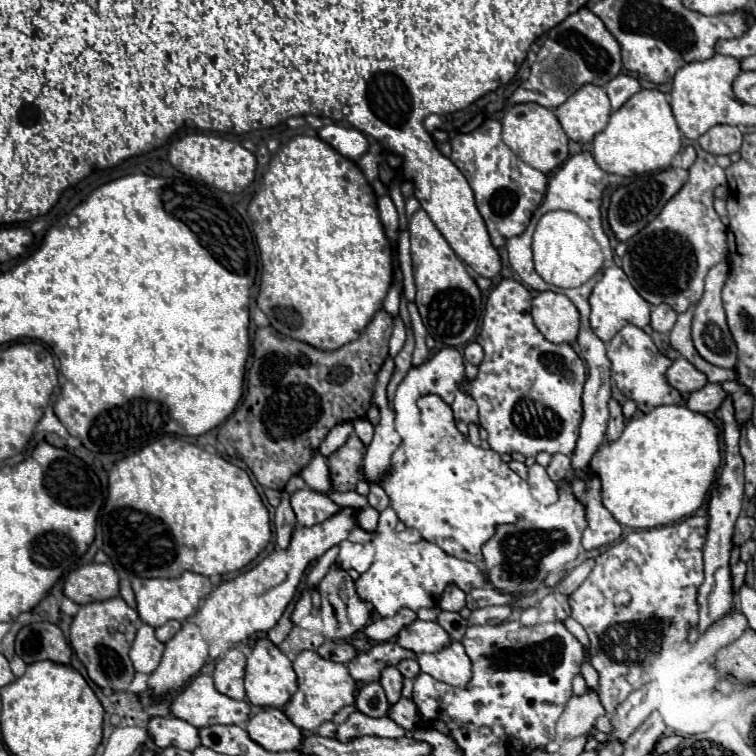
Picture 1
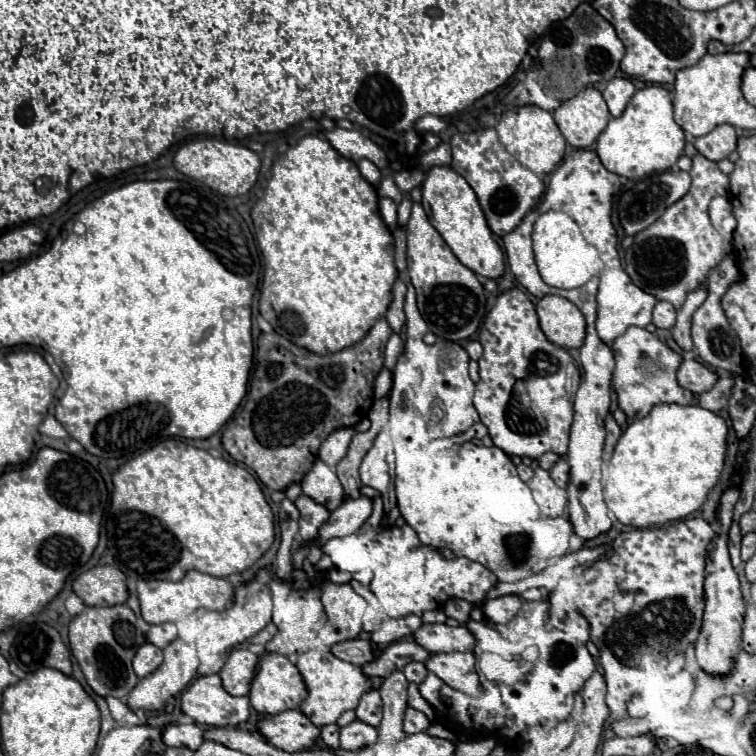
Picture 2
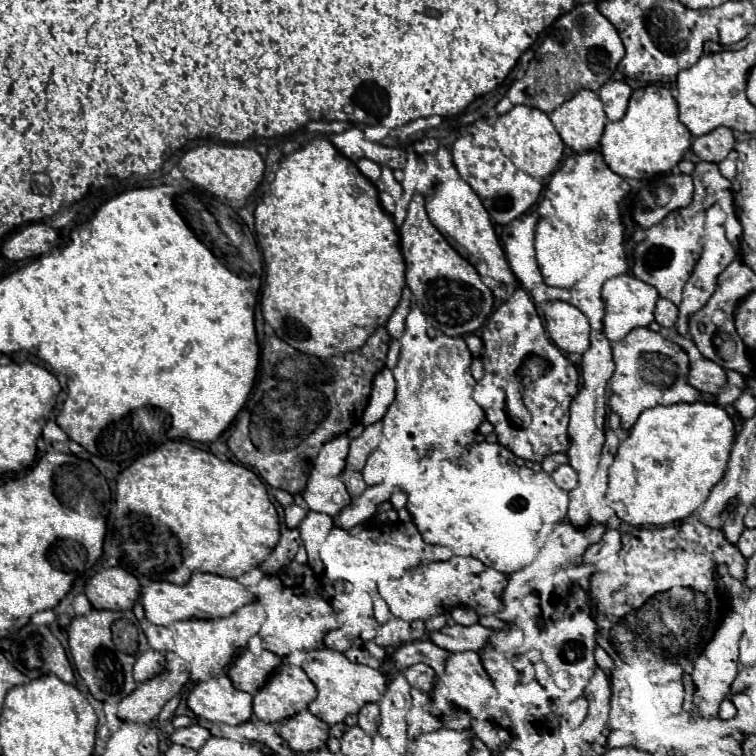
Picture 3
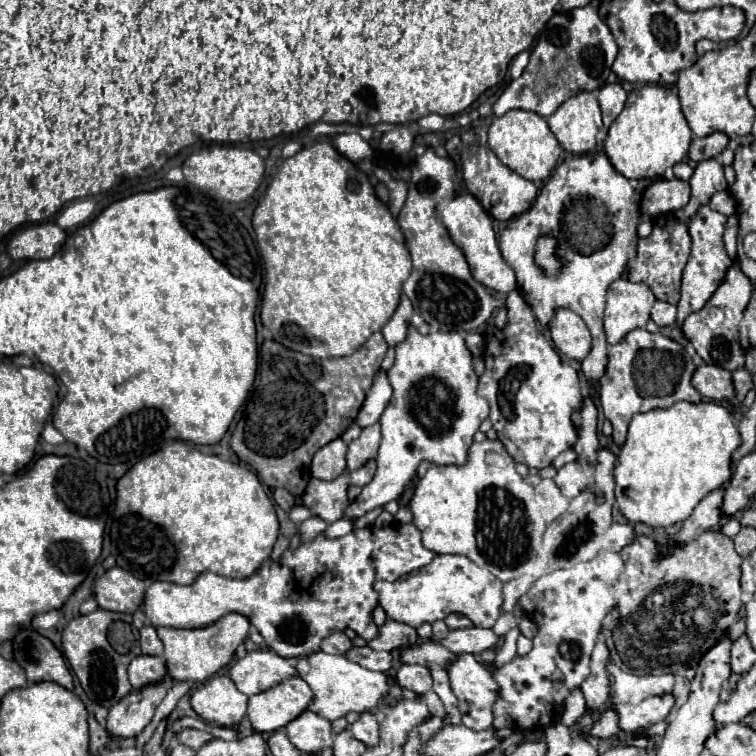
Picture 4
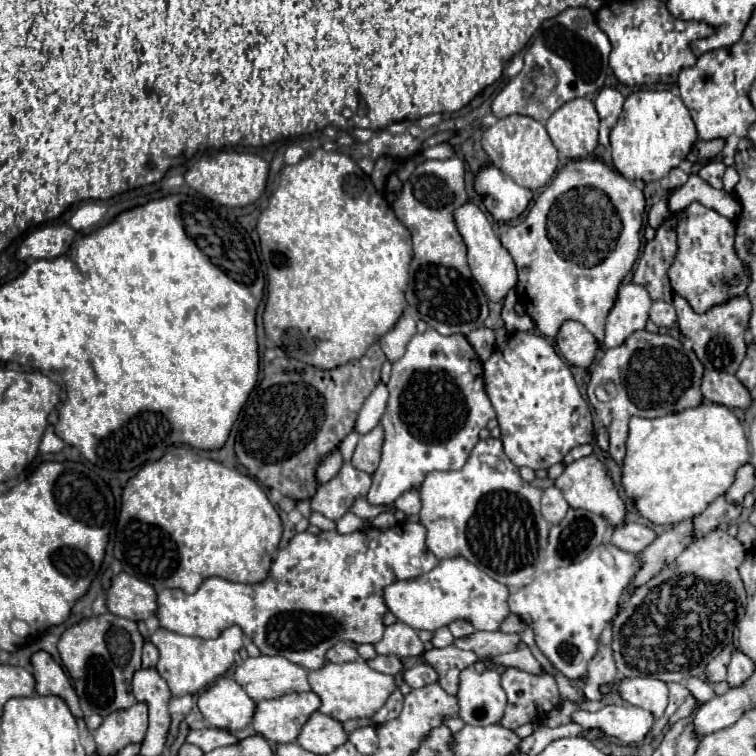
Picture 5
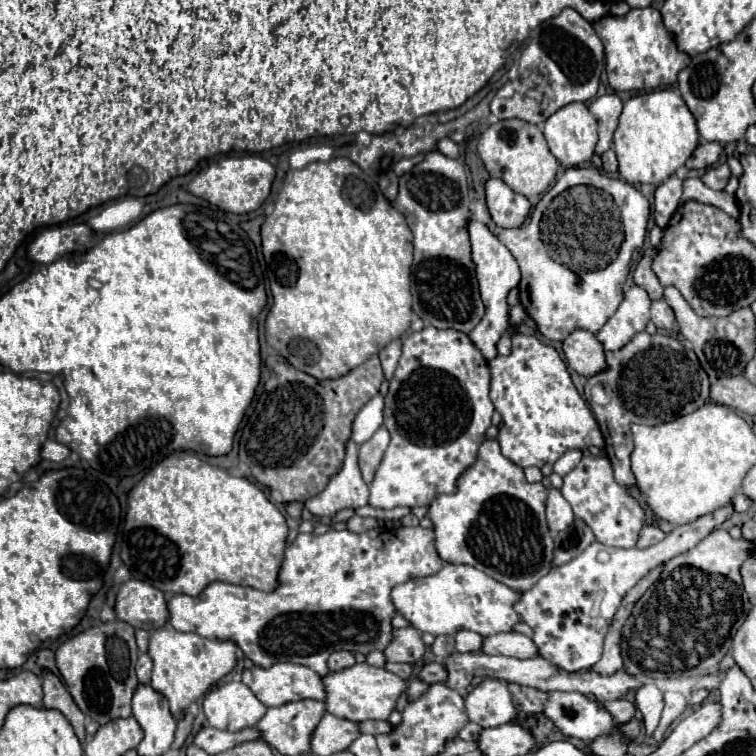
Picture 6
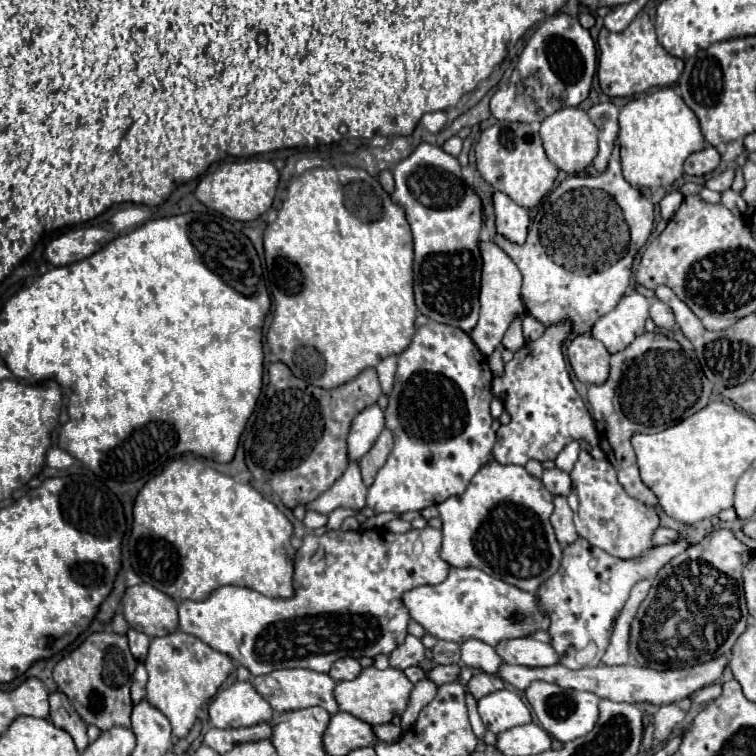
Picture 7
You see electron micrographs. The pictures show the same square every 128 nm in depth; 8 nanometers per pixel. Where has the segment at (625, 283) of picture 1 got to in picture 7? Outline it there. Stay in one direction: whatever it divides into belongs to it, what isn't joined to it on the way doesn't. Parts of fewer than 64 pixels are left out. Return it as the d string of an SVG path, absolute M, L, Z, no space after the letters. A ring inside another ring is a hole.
M638 292L622 296L618 306L600 318L592 336L600 340L610 354L624 350L636 336L644 334L644 324L648 320L648 300Z

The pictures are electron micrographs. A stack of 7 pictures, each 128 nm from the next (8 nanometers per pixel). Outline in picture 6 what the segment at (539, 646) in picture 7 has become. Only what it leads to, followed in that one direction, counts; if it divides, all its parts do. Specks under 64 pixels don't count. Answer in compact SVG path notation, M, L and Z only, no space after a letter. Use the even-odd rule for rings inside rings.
M500 632L494 636L486 636L482 642L480 652L484 654L504 654L504 656L516 656L516 658L528 658L538 654L538 648L534 642L518 632Z

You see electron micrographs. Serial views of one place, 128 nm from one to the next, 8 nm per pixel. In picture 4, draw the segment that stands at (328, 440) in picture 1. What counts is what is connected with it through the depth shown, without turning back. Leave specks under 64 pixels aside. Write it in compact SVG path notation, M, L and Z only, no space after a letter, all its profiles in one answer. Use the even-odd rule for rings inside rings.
M336 438L322 446L312 458L312 476L318 480L334 480L346 472L346 444Z

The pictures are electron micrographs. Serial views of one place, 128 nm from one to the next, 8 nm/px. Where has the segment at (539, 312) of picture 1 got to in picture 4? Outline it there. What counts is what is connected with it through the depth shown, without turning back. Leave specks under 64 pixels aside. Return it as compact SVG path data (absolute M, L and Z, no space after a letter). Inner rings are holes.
M558 308L550 320L550 338L558 352L572 360L584 360L592 348L592 338L584 322L570 310Z

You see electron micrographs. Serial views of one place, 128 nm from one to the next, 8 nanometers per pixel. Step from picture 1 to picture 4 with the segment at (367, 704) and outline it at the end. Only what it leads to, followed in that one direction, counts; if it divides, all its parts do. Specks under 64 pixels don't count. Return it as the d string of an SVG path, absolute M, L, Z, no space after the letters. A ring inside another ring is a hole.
M364 712L352 726L350 732L364 746L376 746L380 742L380 724L372 712Z

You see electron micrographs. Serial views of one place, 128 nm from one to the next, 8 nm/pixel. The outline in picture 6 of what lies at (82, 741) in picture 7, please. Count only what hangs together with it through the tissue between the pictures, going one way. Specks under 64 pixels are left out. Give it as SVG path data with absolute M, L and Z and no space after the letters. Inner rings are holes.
M44 668L42 670L42 688L44 688L44 706L60 710L68 718L68 722L72 724L76 736L80 740L84 740L84 734L86 734L84 732L84 714L80 712L80 708L72 700L64 682L52 670Z

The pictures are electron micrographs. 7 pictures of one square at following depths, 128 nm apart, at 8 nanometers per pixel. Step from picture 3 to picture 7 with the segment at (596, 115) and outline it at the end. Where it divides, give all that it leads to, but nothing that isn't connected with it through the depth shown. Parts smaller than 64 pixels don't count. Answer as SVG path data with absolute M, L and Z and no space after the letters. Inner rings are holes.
M562 108L552 116L544 118L540 126L540 138L544 142L544 150L550 162L568 174L582 172L588 164L592 164L598 152L598 128L582 108Z

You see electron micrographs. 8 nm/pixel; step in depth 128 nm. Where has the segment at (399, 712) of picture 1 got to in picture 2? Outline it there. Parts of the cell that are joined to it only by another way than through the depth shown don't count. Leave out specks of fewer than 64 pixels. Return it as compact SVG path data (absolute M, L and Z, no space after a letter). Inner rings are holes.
M410 706L406 708L406 714L404 714L404 732L406 734L424 732L428 726L430 726L430 722L422 712L418 712L418 710L410 708Z

